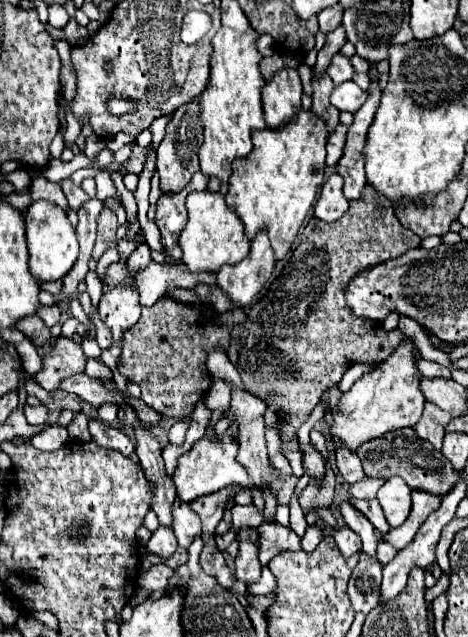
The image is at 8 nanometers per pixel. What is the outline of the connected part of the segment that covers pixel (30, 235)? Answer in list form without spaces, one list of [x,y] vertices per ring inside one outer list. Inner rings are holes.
[[[38,200],[30,204],[26,212],[26,242],[30,252],[28,266],[38,282],[52,282],[64,278],[66,272],[74,266],[74,260],[78,258],[78,240],[66,216],[66,210],[48,200]]]

